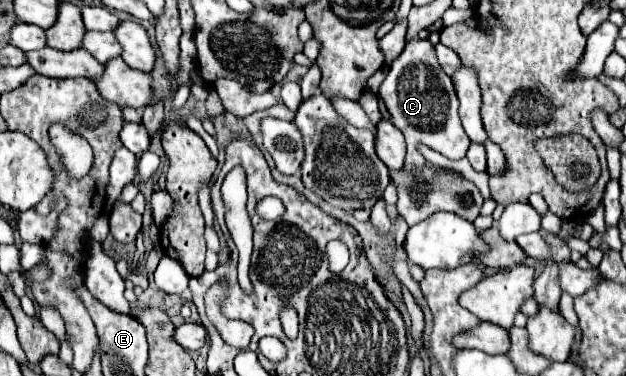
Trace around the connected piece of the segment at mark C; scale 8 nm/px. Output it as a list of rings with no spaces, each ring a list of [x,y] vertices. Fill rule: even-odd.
[[[413,38],[399,58],[391,62],[389,74],[385,82],[381,84],[381,90],[377,94],[379,106],[385,104],[389,112],[389,122],[399,128],[405,136],[407,142],[407,158],[405,158],[405,168],[411,170],[413,166],[425,166],[425,158],[419,154],[415,148],[417,142],[427,144],[429,148],[441,152],[443,156],[451,160],[459,160],[467,154],[469,148],[469,138],[461,126],[457,108],[459,100],[455,96],[455,88],[451,78],[443,72],[439,66],[439,60],[435,58],[435,48],[429,40]]]

